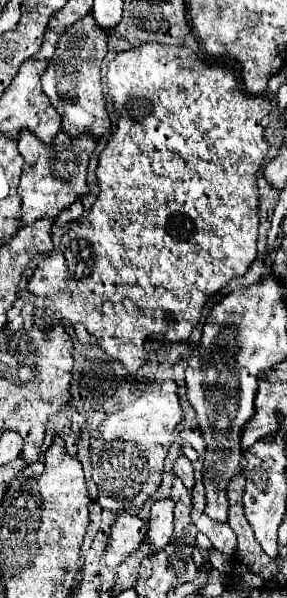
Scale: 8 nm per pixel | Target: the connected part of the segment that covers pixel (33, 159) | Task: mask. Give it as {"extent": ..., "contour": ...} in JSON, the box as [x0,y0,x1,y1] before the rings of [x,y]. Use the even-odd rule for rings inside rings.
{"extent":[16,130,96,228],"contour":[[[60,130],[52,148],[48,148],[46,144],[40,144],[40,140],[36,140],[36,136],[32,136],[30,132],[22,132],[18,140],[18,150],[24,158],[24,170],[18,184],[18,194],[22,198],[22,210],[16,218],[18,228],[30,226],[44,216],[56,218],[76,198],[88,192],[86,168],[94,148],[96,140],[92,140],[92,136],[76,136],[76,140],[72,140],[70,136],[64,136],[64,132]]]}

